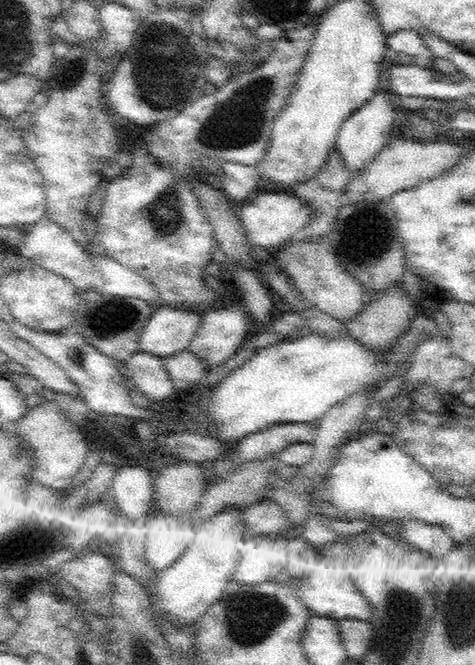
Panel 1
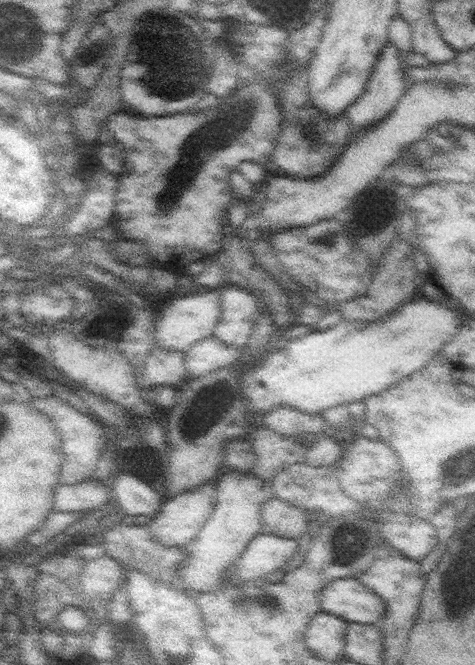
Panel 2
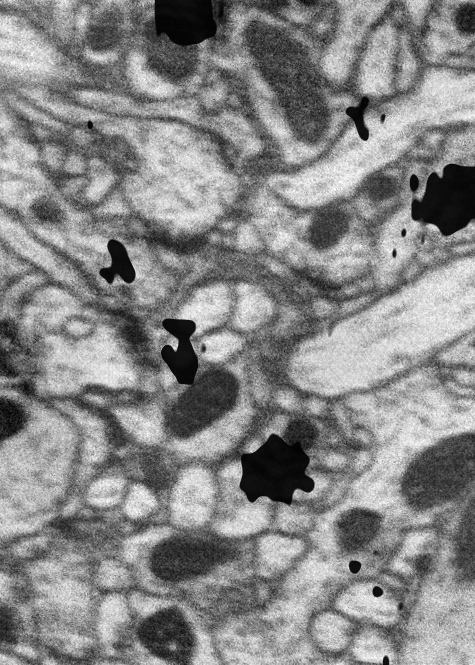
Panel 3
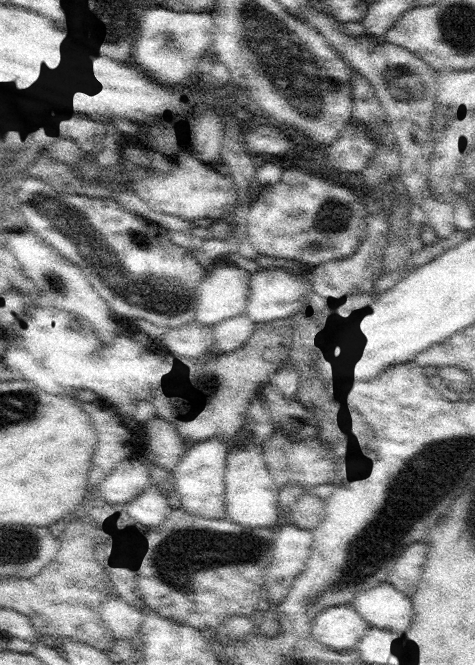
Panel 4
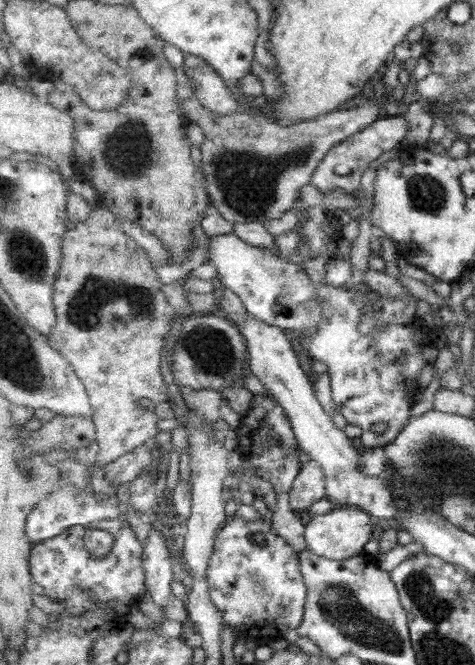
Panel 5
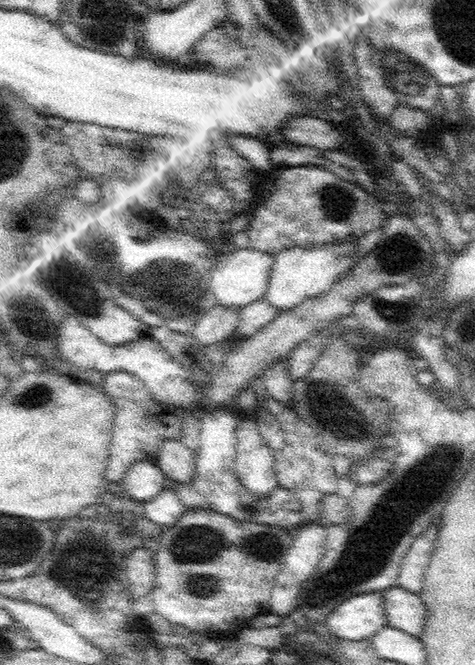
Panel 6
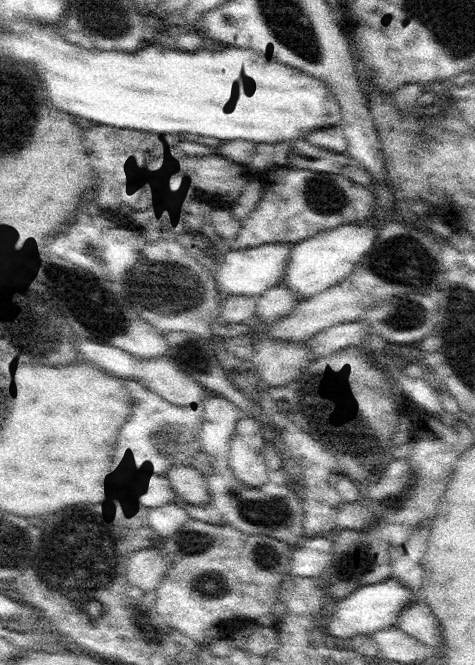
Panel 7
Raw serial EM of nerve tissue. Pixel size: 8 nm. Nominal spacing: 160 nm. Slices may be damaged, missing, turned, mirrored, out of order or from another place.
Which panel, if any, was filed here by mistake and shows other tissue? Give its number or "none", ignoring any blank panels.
5

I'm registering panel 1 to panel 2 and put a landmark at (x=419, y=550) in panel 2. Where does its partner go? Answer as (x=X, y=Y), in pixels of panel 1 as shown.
(x=414, y=550)

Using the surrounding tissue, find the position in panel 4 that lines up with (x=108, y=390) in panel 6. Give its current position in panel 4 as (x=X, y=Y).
(x=104, y=393)

